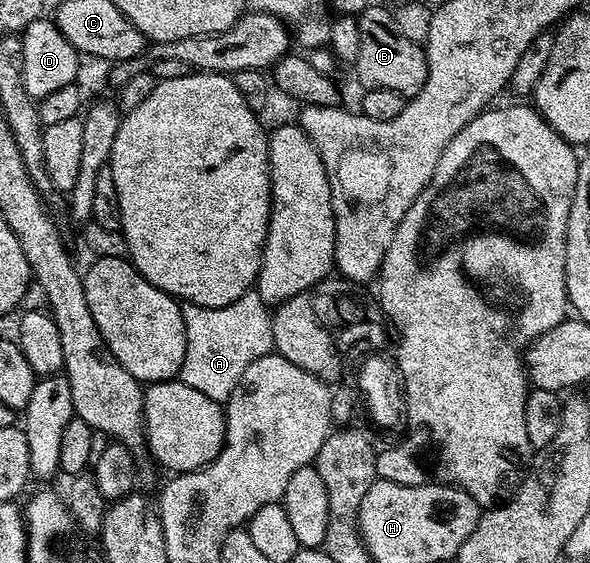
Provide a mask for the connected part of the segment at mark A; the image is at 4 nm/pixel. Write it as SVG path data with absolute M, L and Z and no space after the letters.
M251 289L238 296L234 304L226 304L222 308L202 308L192 302L185 302L181 305L180 311L186 324L186 356L178 375L179 381L190 384L190 388L202 392L202 396L210 396L210 400L221 404L227 403L238 380L242 380L242 372L246 372L246 368L250 368L254 360L273 353L272 316L268 303L256 294L255 289Z

